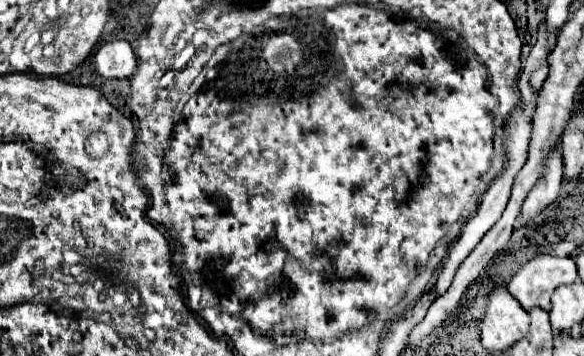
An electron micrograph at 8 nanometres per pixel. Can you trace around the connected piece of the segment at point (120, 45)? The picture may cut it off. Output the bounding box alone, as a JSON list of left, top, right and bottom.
[95,39,135,79]

